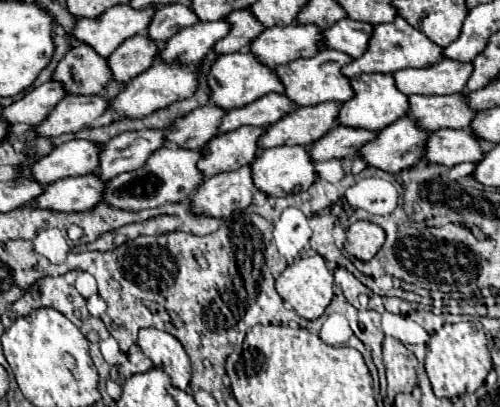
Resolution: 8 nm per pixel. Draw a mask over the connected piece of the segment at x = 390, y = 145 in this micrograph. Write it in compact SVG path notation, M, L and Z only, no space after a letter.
M402 117L380 129L374 139L366 141L358 149L358 153L370 167L398 173L422 159L424 143L426 131L418 129L414 119Z

